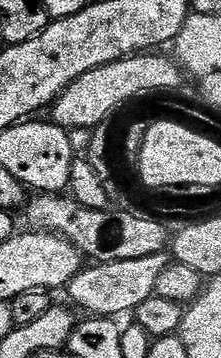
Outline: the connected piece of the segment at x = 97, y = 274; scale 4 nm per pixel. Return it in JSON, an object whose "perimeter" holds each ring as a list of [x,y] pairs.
{"perimeter":[[[167,251],[149,254],[146,258],[126,258],[105,264],[93,263],[91,266],[81,267],[80,273],[68,284],[66,295],[73,300],[71,303],[81,313],[84,311],[84,314],[89,317],[120,318],[123,312],[135,313],[136,308],[142,306],[142,302],[146,302],[146,298],[154,294],[158,274],[166,270],[168,263],[170,263],[170,256]]]}

